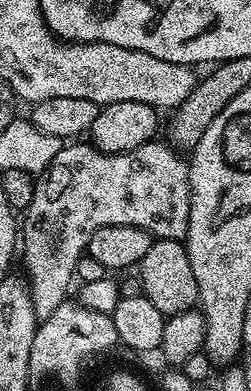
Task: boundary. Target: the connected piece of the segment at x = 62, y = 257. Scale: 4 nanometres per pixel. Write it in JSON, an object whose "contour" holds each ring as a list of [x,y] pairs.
{"contour":[[[154,138],[149,143],[139,146],[130,152],[124,152],[123,154],[107,154],[106,152],[101,152],[89,142],[84,142],[85,144],[79,144],[81,142],[69,142],[59,150],[59,154],[56,154],[55,158],[51,159],[50,164],[36,177],[35,198],[31,198],[31,206],[24,209],[23,223],[19,228],[19,248],[20,251],[25,251],[26,273],[24,272],[24,275],[27,277],[31,302],[35,306],[35,314],[38,321],[51,318],[51,314],[55,314],[55,310],[59,310],[59,306],[63,306],[70,299],[69,287],[75,284],[77,263],[81,256],[86,255],[89,243],[91,242],[91,234],[95,234],[95,230],[99,230],[103,226],[131,226],[134,224],[135,226],[139,226],[139,230],[147,230],[150,236],[158,240],[184,241],[187,230],[189,229],[189,215],[191,214],[189,162],[172,144],[168,142],[162,142],[160,144],[159,141],[160,139]]]}

